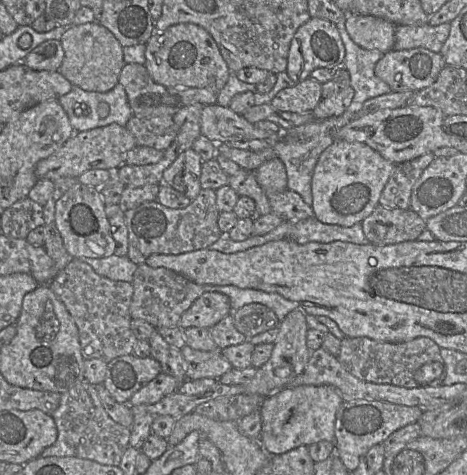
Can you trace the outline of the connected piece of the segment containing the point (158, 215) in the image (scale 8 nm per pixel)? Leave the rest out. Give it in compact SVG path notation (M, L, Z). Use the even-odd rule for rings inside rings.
M202 189L184 209L171 209L157 200L144 202L125 211L129 242L127 257L136 265L140 265L152 254L177 255L206 249L222 235L218 225L219 214L216 190L213 189Z

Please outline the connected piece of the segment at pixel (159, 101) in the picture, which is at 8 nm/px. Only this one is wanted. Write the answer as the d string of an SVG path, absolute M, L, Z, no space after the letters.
M125 64L118 83L124 87L133 116L136 117L173 116L182 108L195 103L211 105L217 102L217 93L204 88L167 87L156 83L142 64Z

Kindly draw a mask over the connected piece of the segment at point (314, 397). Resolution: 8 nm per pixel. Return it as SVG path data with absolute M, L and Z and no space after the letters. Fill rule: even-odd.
M329 385L285 387L272 393L260 408L261 447L268 455L279 455L320 441L335 443L336 415L343 402L340 393Z

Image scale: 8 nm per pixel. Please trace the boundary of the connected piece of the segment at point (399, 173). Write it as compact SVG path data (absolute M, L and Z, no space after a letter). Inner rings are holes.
M426 153L415 159L395 164L380 195L379 205L389 209L410 209L413 186L434 158L433 153Z

